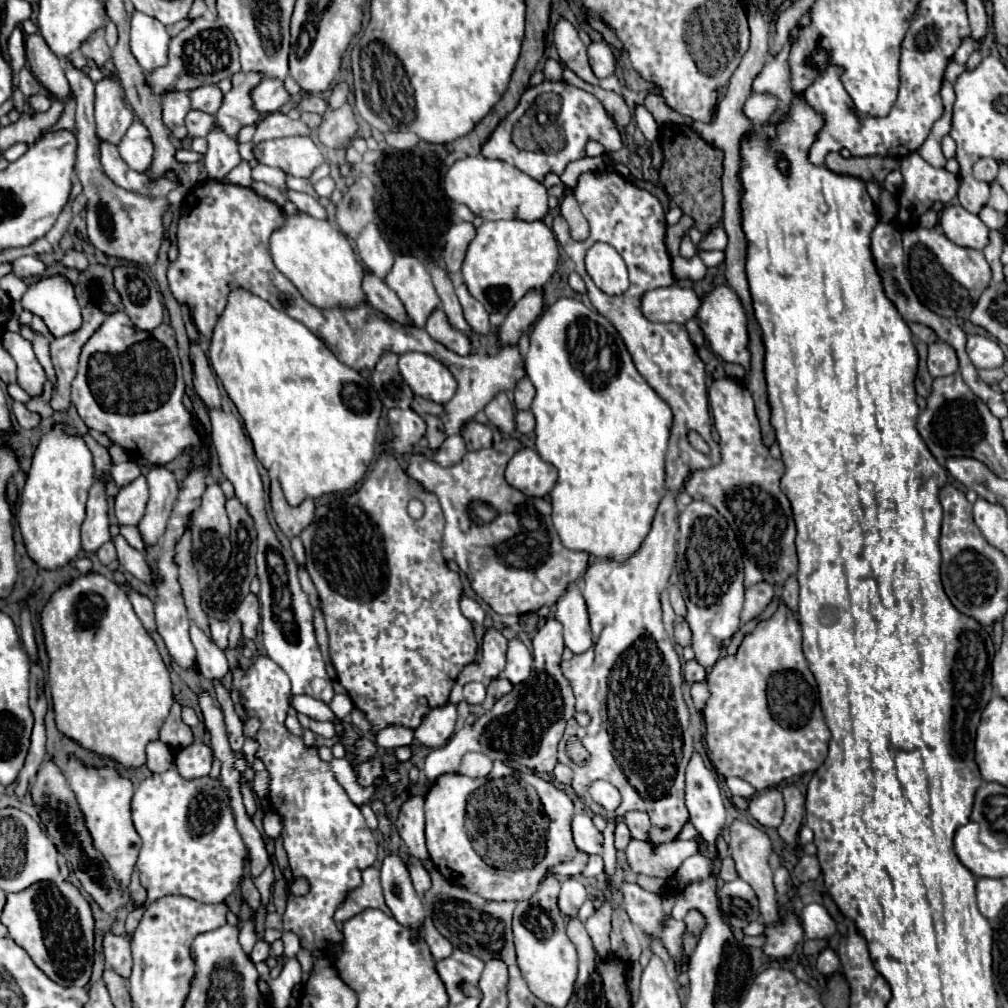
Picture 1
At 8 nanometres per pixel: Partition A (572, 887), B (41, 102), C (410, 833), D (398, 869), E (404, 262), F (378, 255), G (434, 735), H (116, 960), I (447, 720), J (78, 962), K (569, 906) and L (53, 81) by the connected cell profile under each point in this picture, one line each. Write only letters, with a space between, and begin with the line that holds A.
A K
B
C
D
E
F
G I
H
J
L

